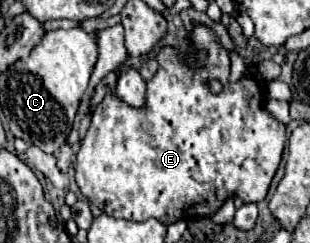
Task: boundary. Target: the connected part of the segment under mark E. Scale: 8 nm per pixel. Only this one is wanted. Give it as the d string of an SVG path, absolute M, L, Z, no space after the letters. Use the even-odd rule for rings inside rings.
M195 24L189 40L195 48L195 60L191 62L171 46L159 50L159 70L147 80L145 106L133 108L117 98L117 94L107 94L93 110L89 130L77 152L77 186L91 204L109 216L135 222L157 218L163 224L173 224L179 220L209 218L235 196L245 204L261 202L267 196L281 162L287 128L267 112L265 88L261 82L255 82L251 76L243 76L235 84L227 80L231 60L209 26ZM209 78L217 78L223 84L223 90L215 96L209 94L205 86Z

